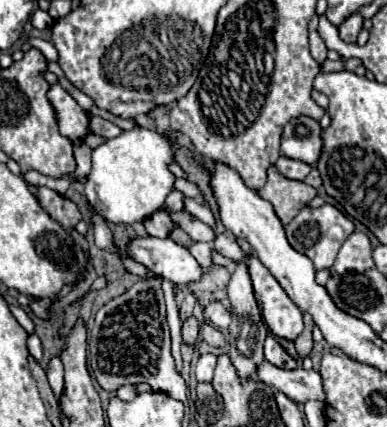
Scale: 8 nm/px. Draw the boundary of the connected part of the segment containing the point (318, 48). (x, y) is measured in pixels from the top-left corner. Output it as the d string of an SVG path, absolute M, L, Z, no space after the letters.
M314 16L310 20L310 50L316 62L324 62L326 60L326 46L318 34L318 16Z

